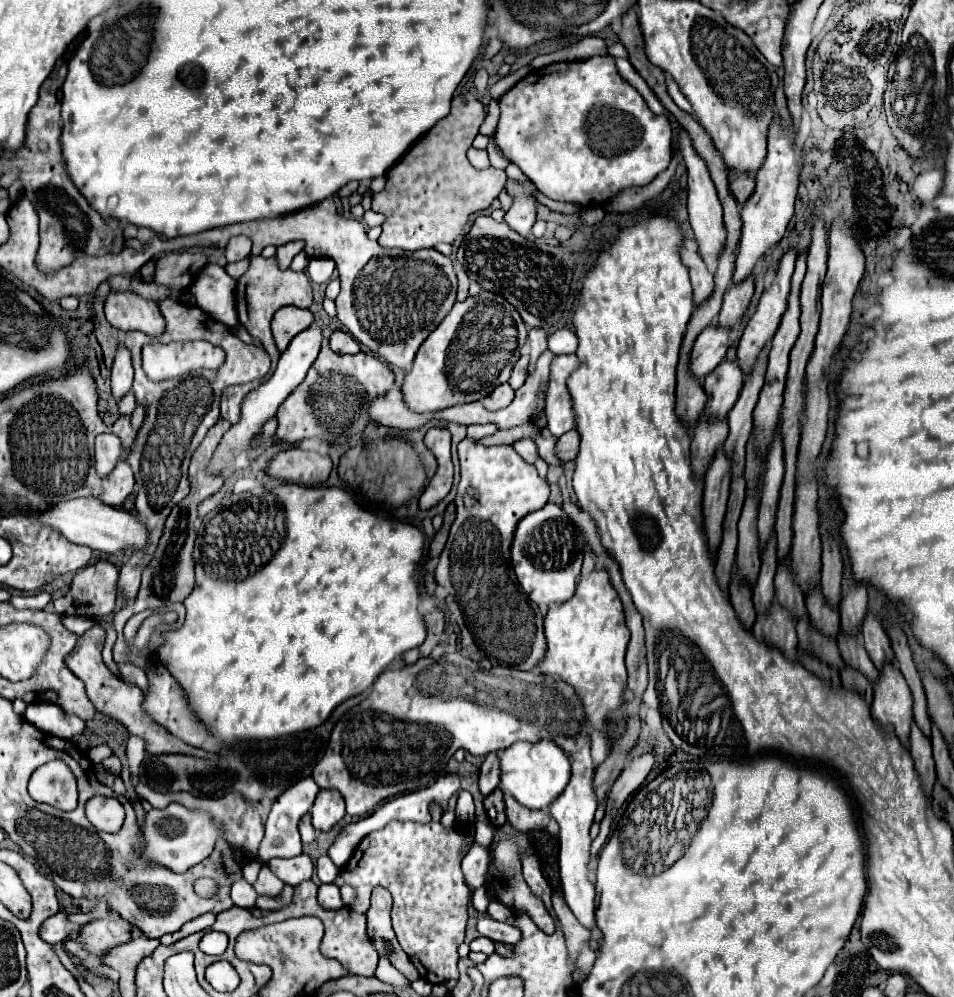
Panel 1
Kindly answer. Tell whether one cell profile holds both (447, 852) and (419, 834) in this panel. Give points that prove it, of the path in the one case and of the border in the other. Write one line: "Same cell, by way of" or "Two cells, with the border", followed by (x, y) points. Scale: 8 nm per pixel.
Same cell, by way of (432, 839)

